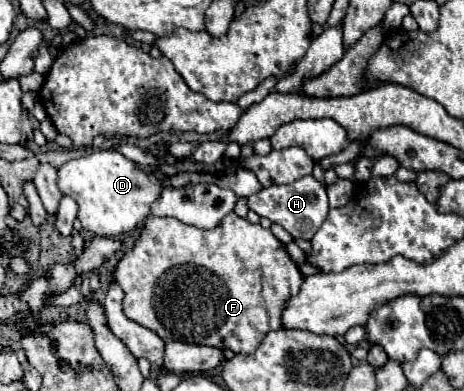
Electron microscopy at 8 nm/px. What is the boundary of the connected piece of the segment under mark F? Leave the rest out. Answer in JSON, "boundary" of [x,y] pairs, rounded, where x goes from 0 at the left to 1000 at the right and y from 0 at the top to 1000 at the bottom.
{"boundary":[[[494,542],[455,588],[433,588],[381,558],[321,552],[295,629],[252,675],[244,716],[269,747],[269,808],[338,849],[351,870],[446,880],[476,895],[494,890],[506,905],[541,905],[584,844],[580,798],[563,767],[563,680],[575,660],[593,655],[614,655],[614,742],[623,747],[614,762],[636,757],[653,701],[584,588],[541,573],[506,542]]]}

